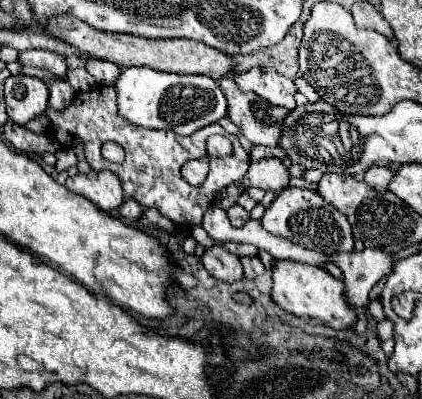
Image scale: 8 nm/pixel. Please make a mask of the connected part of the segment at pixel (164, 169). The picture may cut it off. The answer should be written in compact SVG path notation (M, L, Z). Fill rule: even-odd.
M101 85L93 87L89 91L81 91L75 95L73 103L57 113L53 109L47 109L47 117L51 121L55 137L63 145L75 145L81 143L85 145L85 155L91 165L91 169L109 169L113 171L123 185L123 193L127 199L135 199L143 207L153 207L157 209L163 217L171 219L175 225L201 225L201 219L205 211L215 203L215 195L231 185L243 181L247 169L249 169L249 155L241 147L239 139L231 133L227 133L219 123L207 125L199 129L197 133L189 137L181 137L173 131L163 131L163 129L145 129L145 127L135 127L129 121L125 121L119 111L117 111L117 91L111 85ZM211 135L225 135L233 143L233 153L229 157L211 157L211 167L209 175L203 185L193 187L181 177L181 167L191 161L207 155L205 141ZM103 141L115 141L125 149L125 161L123 163L111 163L101 155L101 145Z

